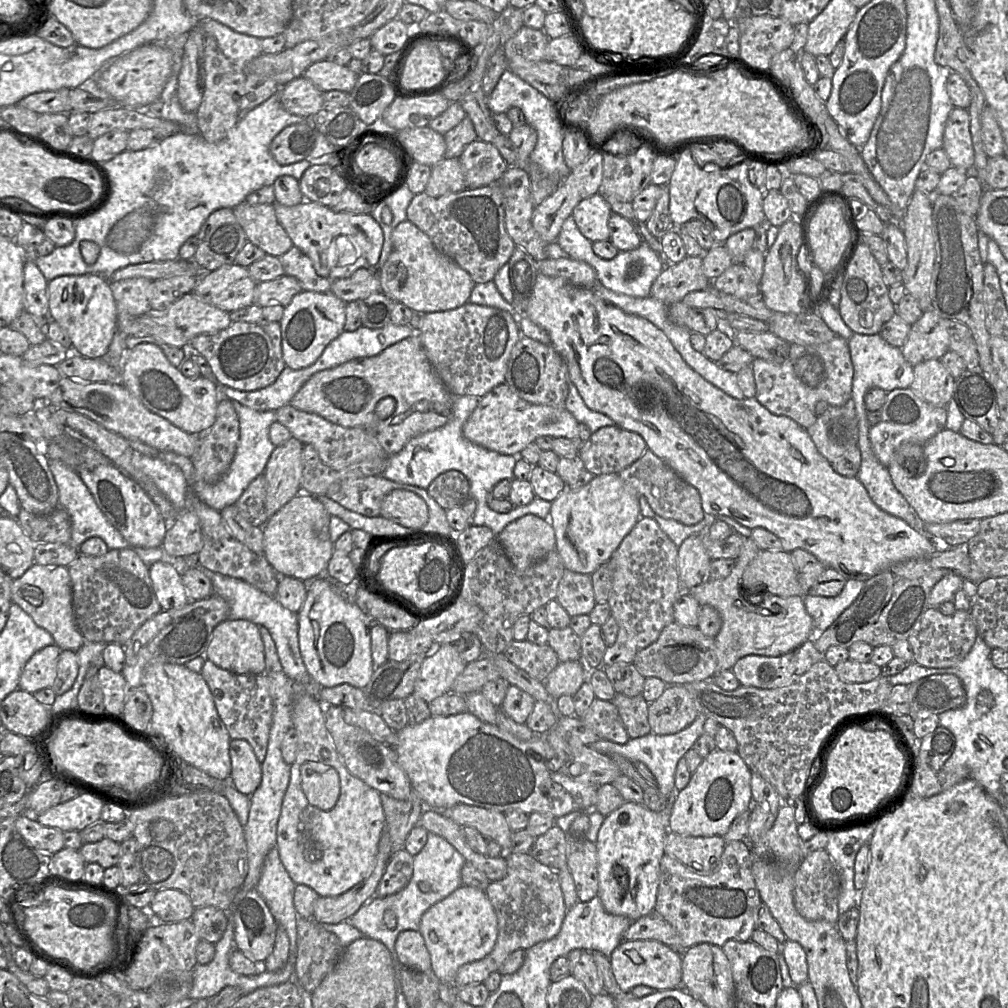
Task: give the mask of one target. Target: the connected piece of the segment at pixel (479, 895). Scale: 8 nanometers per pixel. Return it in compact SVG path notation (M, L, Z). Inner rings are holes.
M462 885L423 914L419 932L429 952L432 971L440 983L454 985L461 966L481 960L493 950L498 936L498 922L485 891Z

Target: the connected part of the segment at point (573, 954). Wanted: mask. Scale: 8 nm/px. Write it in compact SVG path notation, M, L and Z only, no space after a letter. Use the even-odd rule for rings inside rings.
M574 949L566 957L569 960L570 974L584 984L591 996L601 994L603 985L592 953Z

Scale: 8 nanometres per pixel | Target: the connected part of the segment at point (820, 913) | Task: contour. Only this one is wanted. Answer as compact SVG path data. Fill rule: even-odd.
M816 850L808 854L794 875L793 901L798 913L810 921L824 920L836 924L839 917L839 894L839 870L827 851Z

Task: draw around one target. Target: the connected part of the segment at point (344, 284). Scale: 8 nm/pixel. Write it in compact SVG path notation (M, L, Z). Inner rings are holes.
M360 268L347 278L336 279L330 287L330 292L349 303L381 292L381 283L376 271Z

